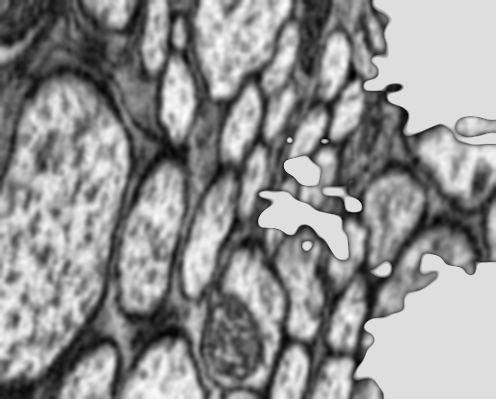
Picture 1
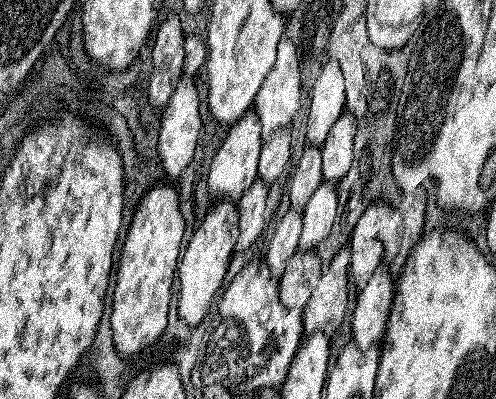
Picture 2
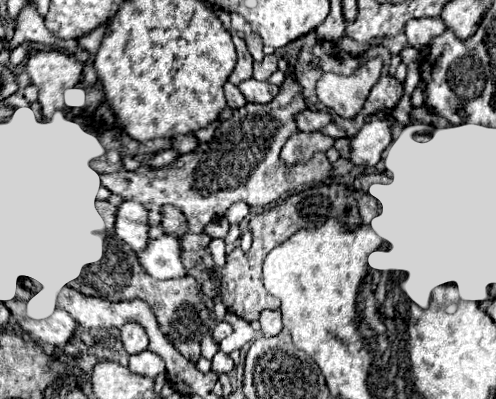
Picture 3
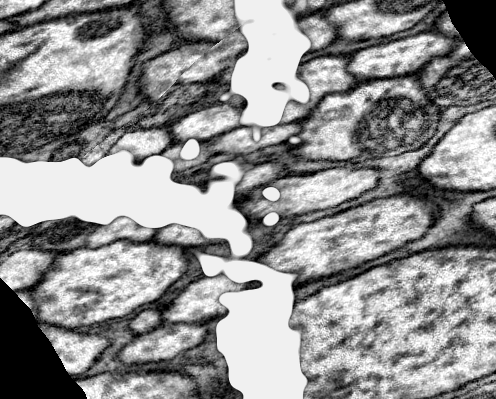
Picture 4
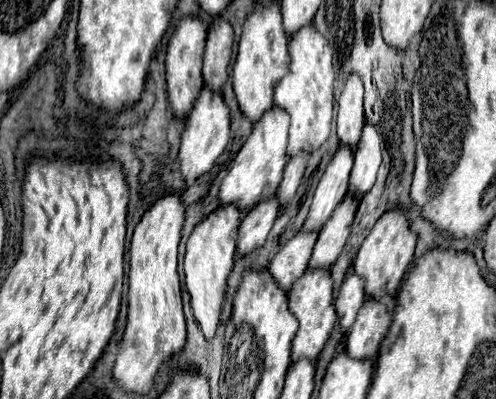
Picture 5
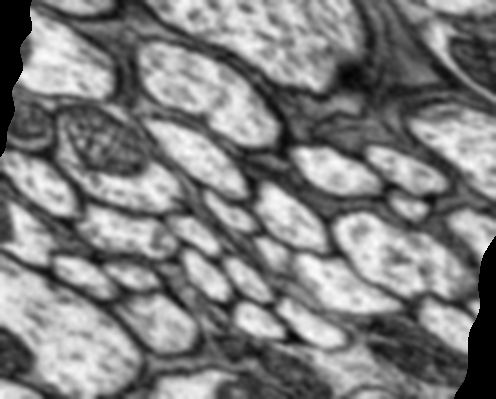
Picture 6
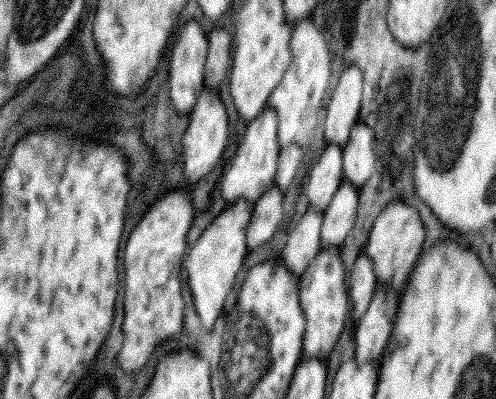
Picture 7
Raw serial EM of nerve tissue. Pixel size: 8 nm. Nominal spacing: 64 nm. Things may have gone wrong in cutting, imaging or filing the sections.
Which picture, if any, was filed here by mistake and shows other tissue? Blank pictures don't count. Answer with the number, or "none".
3

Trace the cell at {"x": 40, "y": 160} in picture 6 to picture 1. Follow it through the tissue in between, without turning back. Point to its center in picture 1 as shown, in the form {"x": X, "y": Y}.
{"x": 291, "y": 378}

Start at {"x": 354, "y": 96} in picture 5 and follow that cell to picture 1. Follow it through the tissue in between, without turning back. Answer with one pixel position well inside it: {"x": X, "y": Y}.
{"x": 336, "y": 58}

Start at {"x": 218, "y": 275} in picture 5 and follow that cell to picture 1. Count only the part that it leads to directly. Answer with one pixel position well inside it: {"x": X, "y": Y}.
{"x": 214, "y": 218}

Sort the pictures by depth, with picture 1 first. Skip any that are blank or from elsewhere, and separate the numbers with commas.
1, 4, 2, 6, 7, 5

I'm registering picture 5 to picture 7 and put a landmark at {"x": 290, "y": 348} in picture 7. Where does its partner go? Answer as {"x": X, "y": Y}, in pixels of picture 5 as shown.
{"x": 279, "y": 350}

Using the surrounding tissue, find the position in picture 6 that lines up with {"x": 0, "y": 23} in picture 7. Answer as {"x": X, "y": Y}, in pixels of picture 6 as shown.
{"x": 480, "y": 27}

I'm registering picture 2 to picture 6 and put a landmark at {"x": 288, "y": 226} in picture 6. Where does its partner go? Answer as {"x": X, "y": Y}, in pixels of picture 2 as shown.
{"x": 244, "y": 162}

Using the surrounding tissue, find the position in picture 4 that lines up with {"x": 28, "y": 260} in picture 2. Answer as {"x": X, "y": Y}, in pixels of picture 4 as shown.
{"x": 406, "y": 352}

